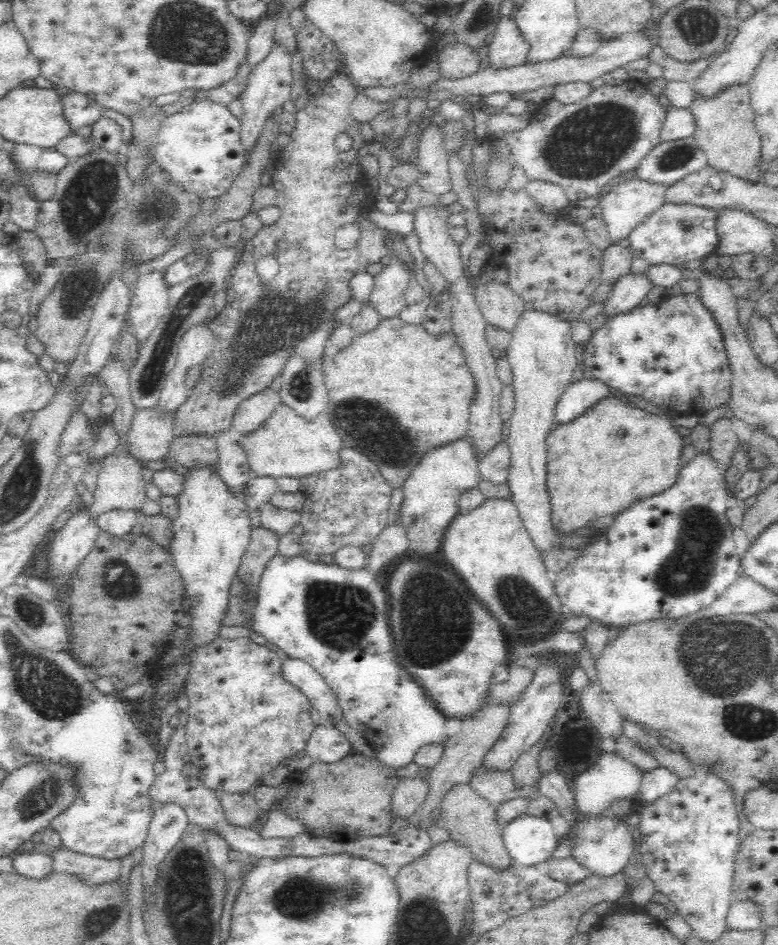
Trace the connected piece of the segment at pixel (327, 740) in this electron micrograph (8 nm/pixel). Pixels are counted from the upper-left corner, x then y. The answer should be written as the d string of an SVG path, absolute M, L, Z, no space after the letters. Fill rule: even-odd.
M323 723L310 735L305 751L315 761L326 764L334 764L354 752L350 741L338 728Z

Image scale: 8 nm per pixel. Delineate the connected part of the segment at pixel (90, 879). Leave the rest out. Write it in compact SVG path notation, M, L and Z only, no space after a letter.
M67 849L60 850L51 856L56 873L80 879L88 886L112 885L118 882L122 872L122 860L124 860L124 855L108 859Z

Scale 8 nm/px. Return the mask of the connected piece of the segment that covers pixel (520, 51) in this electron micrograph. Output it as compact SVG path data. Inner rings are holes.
M501 16L488 42L488 64L496 70L524 64L528 50L511 17Z

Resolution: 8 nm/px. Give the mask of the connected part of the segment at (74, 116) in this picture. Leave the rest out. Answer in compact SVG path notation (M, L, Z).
M71 91L62 95L62 101L64 101L64 115L68 117L74 134L83 126L92 127L92 123L102 116L103 108L92 95Z

